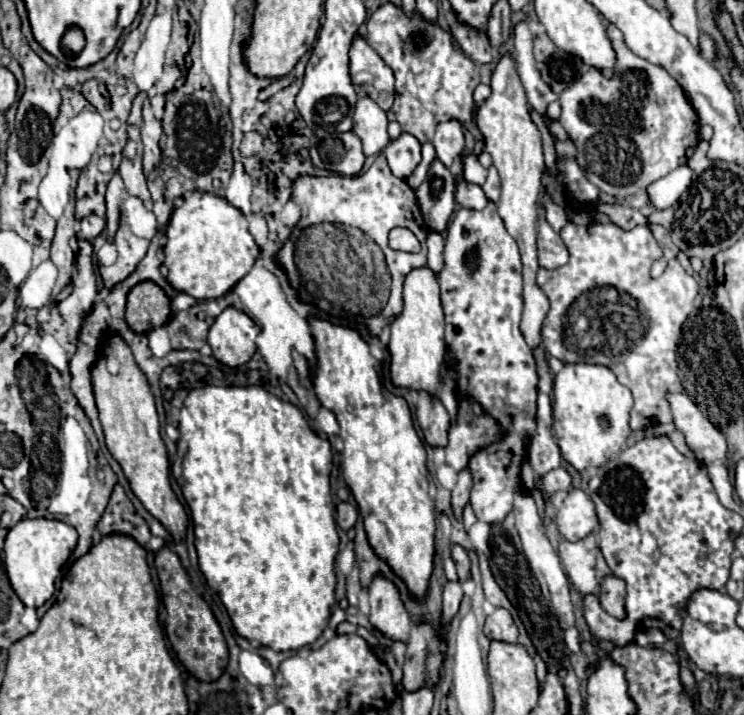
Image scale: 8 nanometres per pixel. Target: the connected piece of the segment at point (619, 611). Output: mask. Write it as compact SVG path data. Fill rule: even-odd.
M608 574L600 580L600 604L610 616L614 616L614 618L624 618L626 616L624 594L626 594L626 588L624 588L622 578L618 578L614 574Z

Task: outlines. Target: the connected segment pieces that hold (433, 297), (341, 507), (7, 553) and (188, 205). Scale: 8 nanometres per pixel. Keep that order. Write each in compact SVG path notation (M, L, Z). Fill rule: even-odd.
M428 266L414 268L403 285L402 314L390 324L392 334L388 350L392 356L390 376L396 386L408 386L416 390L426 390L430 394L438 392L440 386L440 364L446 354L444 344L444 310L440 300L438 274Z
M340 502L338 504L338 514L336 514L336 522L338 526L348 532L354 524L356 524L356 518L358 518L358 508L352 504L352 502Z
M24 518L14 528L10 528L4 542L4 566L14 592L26 606L40 608L46 600L54 596L56 578L72 556L76 544L78 532L60 520Z
M192 192L184 198L184 204L172 212L172 218L166 228L166 246L164 246L164 266L168 268L168 282L196 300L210 300L226 294L242 280L254 266L260 250L248 232L246 216L230 206L226 198Z

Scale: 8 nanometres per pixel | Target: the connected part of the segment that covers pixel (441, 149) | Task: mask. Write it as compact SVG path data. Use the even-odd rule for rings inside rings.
M458 120L440 122L432 144L436 148L436 158L440 162L444 162L446 166L450 166L454 156L458 156L464 148L464 126L462 126L462 122L458 122Z

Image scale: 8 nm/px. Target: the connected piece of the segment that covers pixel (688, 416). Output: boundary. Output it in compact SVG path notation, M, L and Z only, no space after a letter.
M666 394L672 408L674 426L686 438L686 444L696 452L696 460L702 464L726 460L727 442L722 432L702 416L696 404L686 394Z

